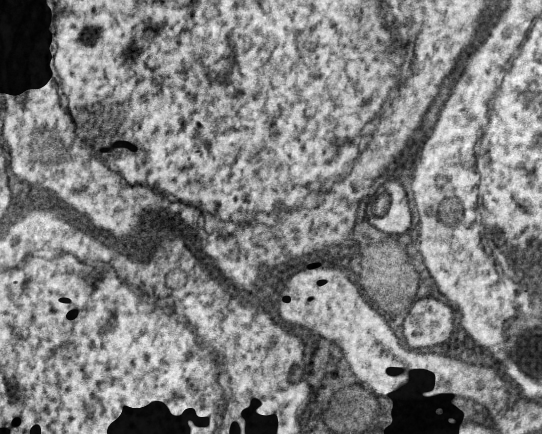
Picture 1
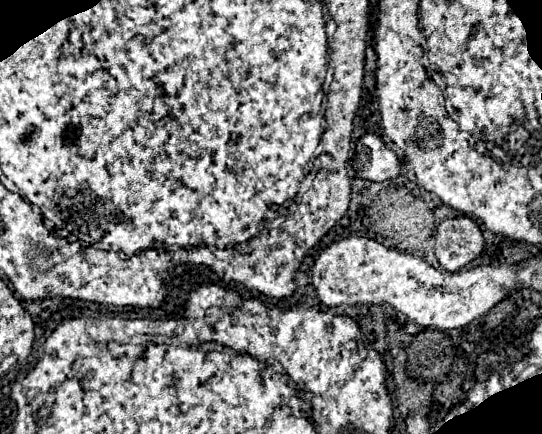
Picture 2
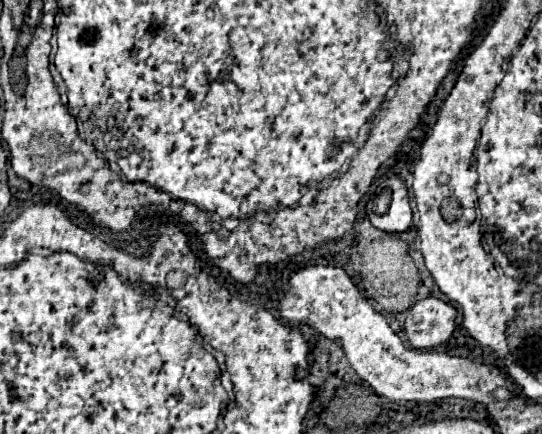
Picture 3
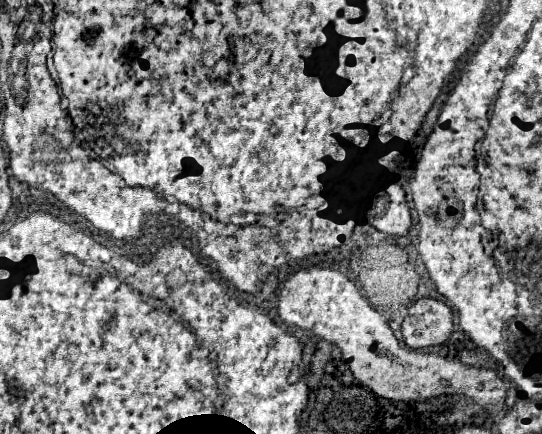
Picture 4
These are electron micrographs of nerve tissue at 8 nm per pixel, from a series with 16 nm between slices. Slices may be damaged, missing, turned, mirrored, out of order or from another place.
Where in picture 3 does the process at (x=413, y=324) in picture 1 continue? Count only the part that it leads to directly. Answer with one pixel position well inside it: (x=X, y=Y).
(x=431, y=323)

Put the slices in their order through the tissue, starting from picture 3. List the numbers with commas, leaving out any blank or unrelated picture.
3, 1, 4, 2

